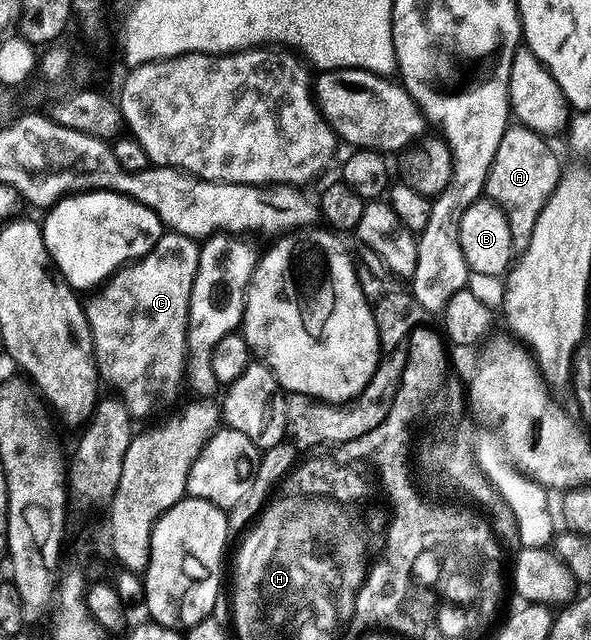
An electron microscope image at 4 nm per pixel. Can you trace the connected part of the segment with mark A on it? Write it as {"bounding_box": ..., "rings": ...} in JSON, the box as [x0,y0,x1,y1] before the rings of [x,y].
{"bounding_box":[484,125,562,249],"rings":[[[509,125],[498,141],[498,153],[494,153],[492,168],[484,186],[484,195],[497,203],[510,225],[512,246],[522,249],[530,241],[534,221],[538,213],[552,196],[552,190],[561,177],[562,166],[556,160],[554,152],[548,148],[549,140],[523,125]]]}

